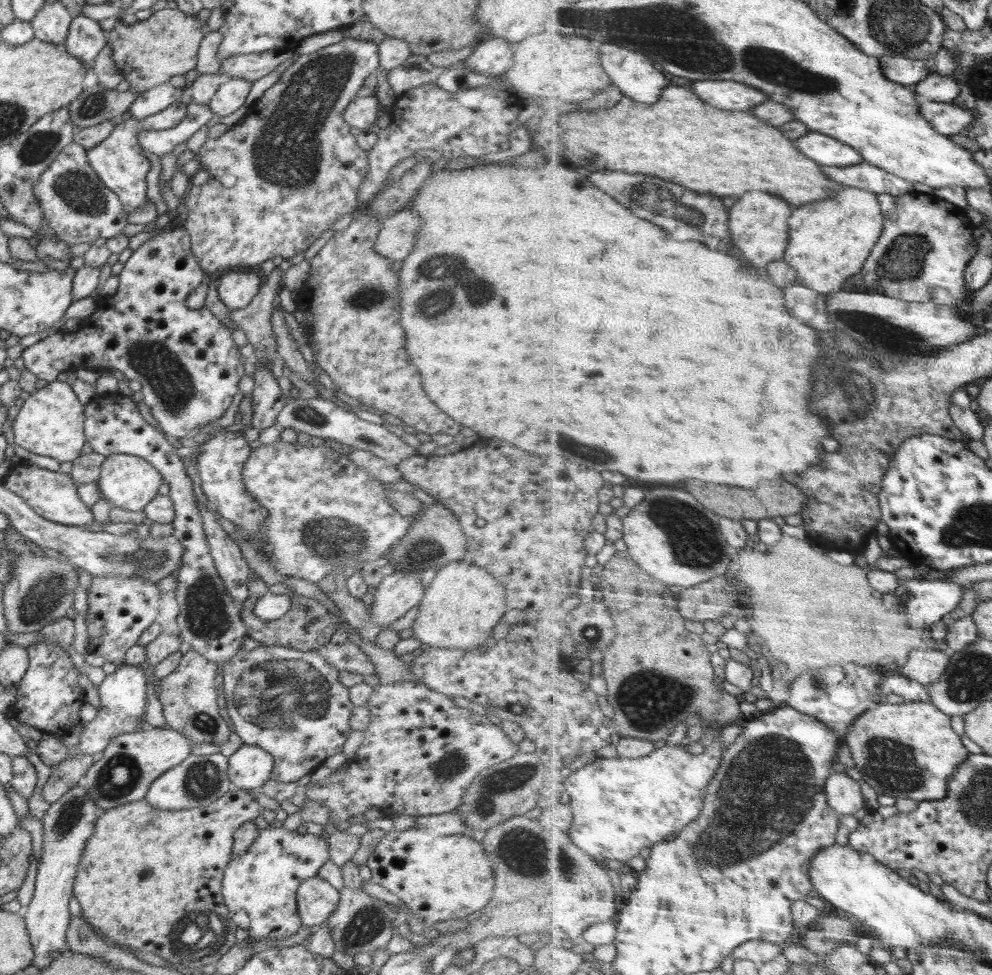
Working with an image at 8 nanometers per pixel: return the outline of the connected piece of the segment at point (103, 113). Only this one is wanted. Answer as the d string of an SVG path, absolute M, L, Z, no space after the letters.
M102 85L85 88L67 106L70 120L78 129L96 126L114 116L127 116L130 105L138 94L134 91L118 91L105 89Z

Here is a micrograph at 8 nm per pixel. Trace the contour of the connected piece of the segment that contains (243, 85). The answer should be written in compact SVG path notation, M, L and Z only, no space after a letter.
M240 78L228 80L226 84L218 87L214 96L210 99L209 109L214 115L231 121L243 112L244 101L253 84Z

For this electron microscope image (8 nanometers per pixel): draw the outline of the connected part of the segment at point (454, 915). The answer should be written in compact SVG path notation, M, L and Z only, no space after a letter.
M392 829L390 832L386 832L386 836L378 842L378 846L374 848L374 852L366 860L366 865L371 870L371 881L384 886L387 891L396 895L403 903L410 909L411 913L421 920L425 920L428 925L438 921L451 922L455 919L466 919L468 915L481 911L489 904L493 898L495 880L492 868L490 868L489 862L486 860L484 848L482 848L481 842L470 838L468 834L454 834L451 836L437 836L428 833L426 830L407 829L404 831Z

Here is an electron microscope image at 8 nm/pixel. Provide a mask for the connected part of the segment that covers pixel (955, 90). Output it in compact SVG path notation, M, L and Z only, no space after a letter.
M932 73L916 86L917 94L923 99L938 102L952 102L962 94L961 83L953 75Z

